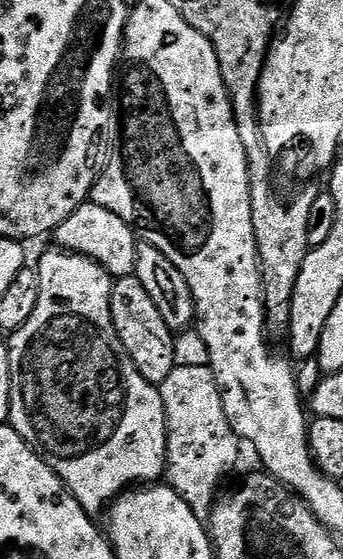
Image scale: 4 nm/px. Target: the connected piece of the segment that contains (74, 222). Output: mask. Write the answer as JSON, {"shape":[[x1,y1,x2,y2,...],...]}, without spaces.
{"shape":[[91,203,79,205,68,218,54,230,55,244,70,253,94,259,114,279,131,277,136,272,136,247,138,234,127,225,114,211]]}

